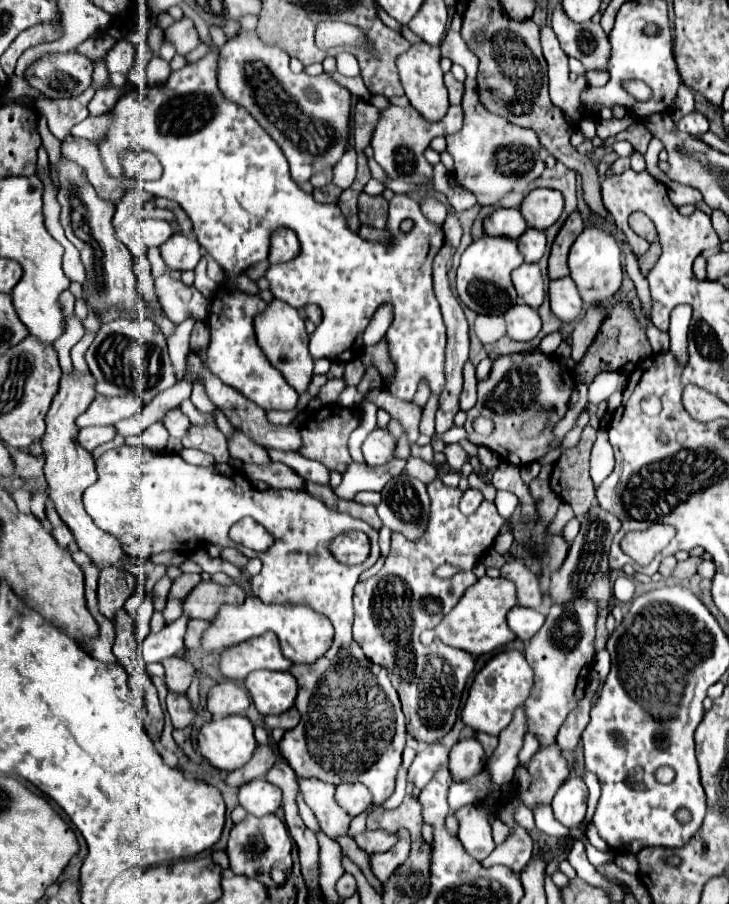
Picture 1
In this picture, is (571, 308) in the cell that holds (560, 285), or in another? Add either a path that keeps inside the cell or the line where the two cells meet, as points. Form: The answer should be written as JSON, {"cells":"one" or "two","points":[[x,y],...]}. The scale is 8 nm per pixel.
{"cells":"one","points":[[570,308]]}

